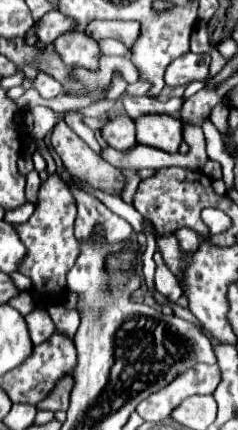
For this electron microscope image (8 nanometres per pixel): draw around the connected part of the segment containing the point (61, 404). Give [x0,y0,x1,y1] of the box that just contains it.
[36,373,72,411]

